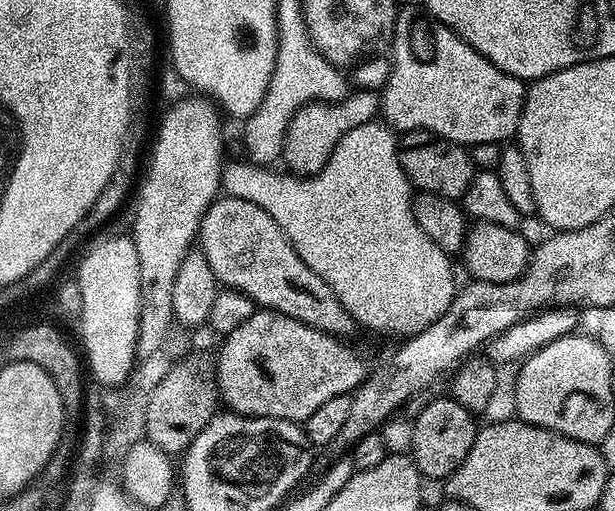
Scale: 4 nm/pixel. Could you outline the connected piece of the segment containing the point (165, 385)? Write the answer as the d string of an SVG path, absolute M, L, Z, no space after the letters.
M186 357L183 361L176 362L153 385L154 382L149 386L143 411L145 440L156 443L156 447L165 453L181 454L190 444L191 435L200 432L219 412L215 366L211 362L209 365L202 357Z

